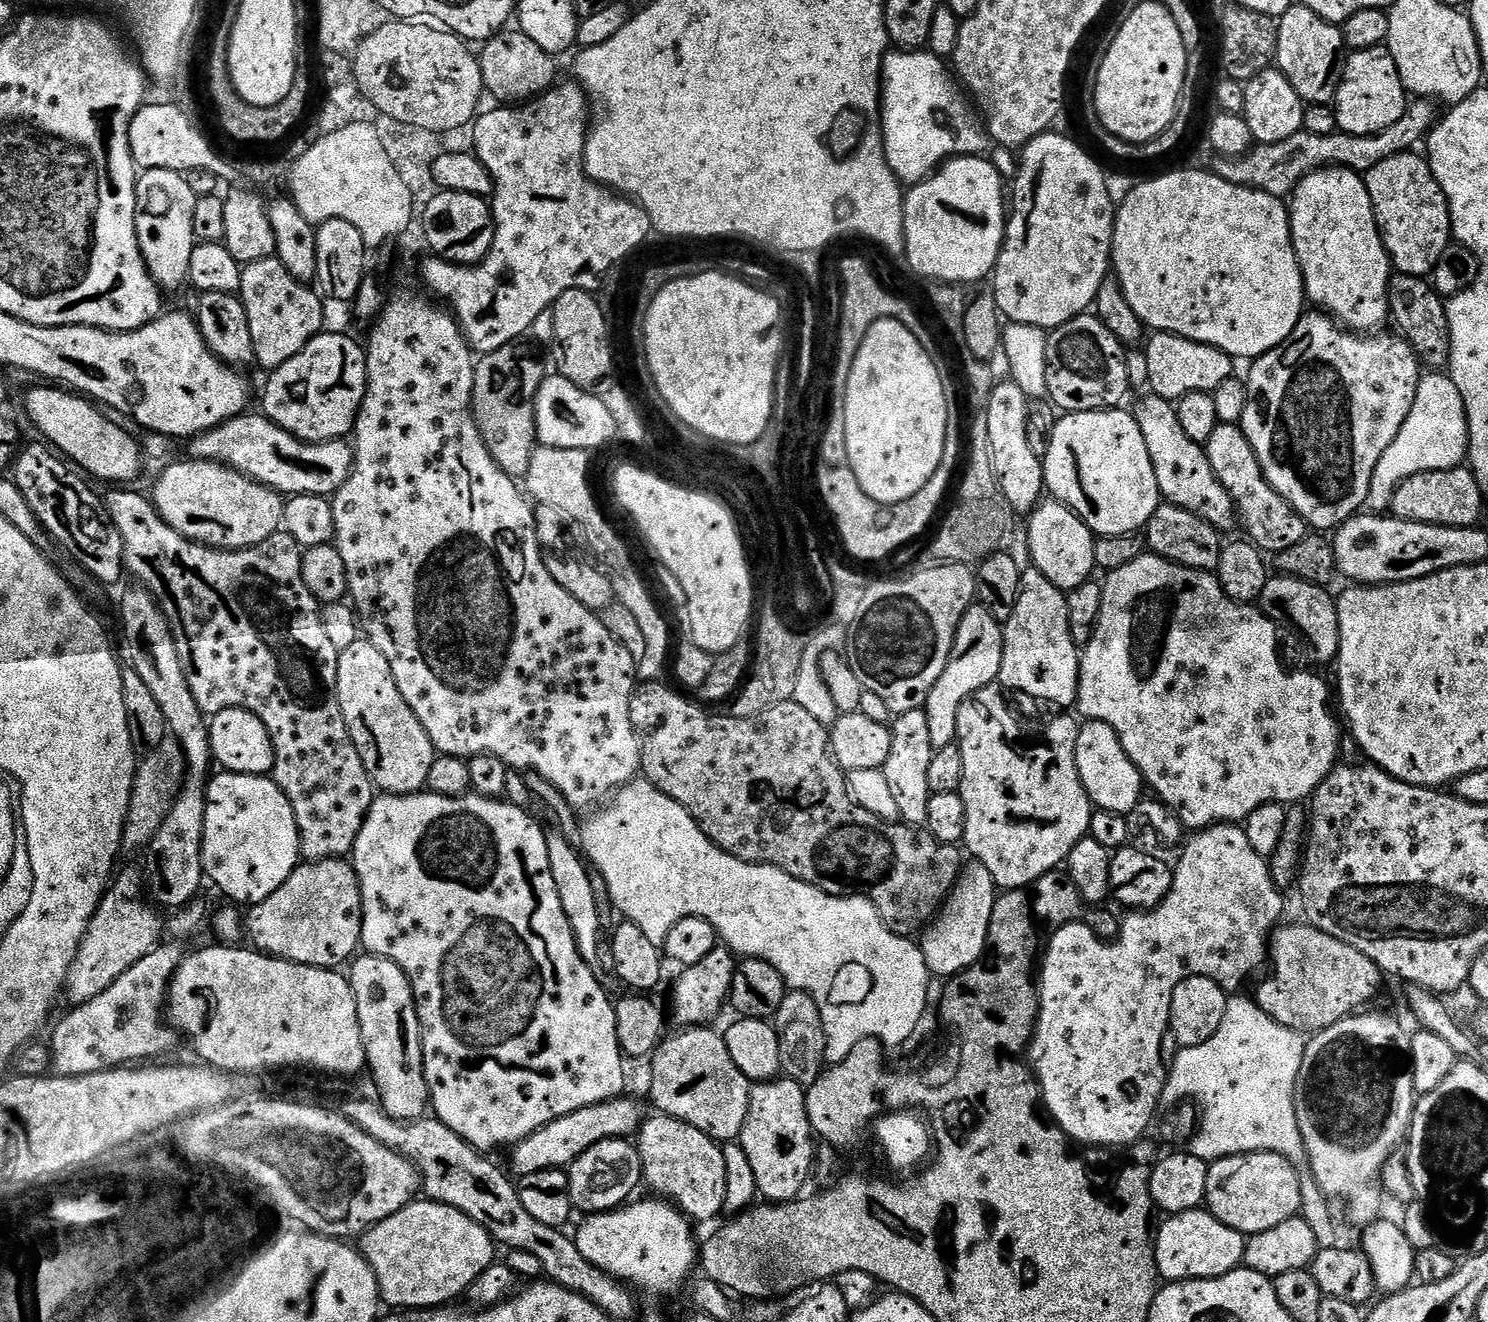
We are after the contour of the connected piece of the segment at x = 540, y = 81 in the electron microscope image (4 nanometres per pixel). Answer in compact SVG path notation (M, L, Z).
M505 29L498 35L491 38L483 45L479 55L480 69L482 70L482 78L485 91L497 99L500 104L520 104L530 99L535 99L543 92L547 91L555 85L556 79L556 62L548 52L542 50L540 46L528 35L521 32L519 29Z

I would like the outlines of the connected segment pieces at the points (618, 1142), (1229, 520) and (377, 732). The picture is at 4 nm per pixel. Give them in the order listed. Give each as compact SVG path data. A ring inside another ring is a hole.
M617 1138L615 1140L603 1140L602 1142L598 1142L594 1146L590 1146L590 1150L586 1150L583 1152L579 1158L570 1165L567 1169L568 1173L568 1193L570 1194L570 1198L572 1199L572 1207L573 1209L579 1210L580 1208L584 1211L584 1214L595 1214L598 1212L610 1212L613 1211L621 1205L625 1203L629 1199L627 1198L628 1195L631 1194L632 1191L635 1190L636 1187L641 1187L642 1184L642 1169L640 1167L640 1150L639 1147L635 1143L629 1142L627 1139L624 1138Z
M1148 394L1134 408L1134 415L1142 430L1142 438L1146 438L1146 450L1150 450L1150 462L1154 466L1154 478L1158 478L1161 497L1167 503L1176 504L1198 518L1205 519L1216 529L1237 527L1236 503L1222 482L1218 482L1208 461L1205 445L1186 438L1186 430L1182 430L1178 422L1176 404L1155 394Z
M367 638L356 640L340 653L336 689L342 718L346 718L350 738L373 785L381 793L397 796L410 796L421 791L427 785L430 766L438 753L422 722L418 722L414 710L410 710L406 698L402 698L390 662L386 662L386 654Z

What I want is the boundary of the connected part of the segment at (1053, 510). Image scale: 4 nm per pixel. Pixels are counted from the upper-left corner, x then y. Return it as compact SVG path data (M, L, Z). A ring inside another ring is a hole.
M1048 498L1032 509L1027 520L1028 556L1035 571L1041 572L1055 588L1065 593L1073 592L1087 580L1093 579L1097 571L1094 562L1097 537L1079 514L1067 508L1061 500Z

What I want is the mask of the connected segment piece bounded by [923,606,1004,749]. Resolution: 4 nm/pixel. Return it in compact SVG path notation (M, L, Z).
M986 607L969 608L956 631L946 670L942 670L942 678L934 682L928 703L923 707L930 718L930 742L933 749L945 748L956 740L956 719L962 702L966 702L966 698L970 698L978 690L997 683L1003 653L1004 630L1001 621L993 618L992 611Z

